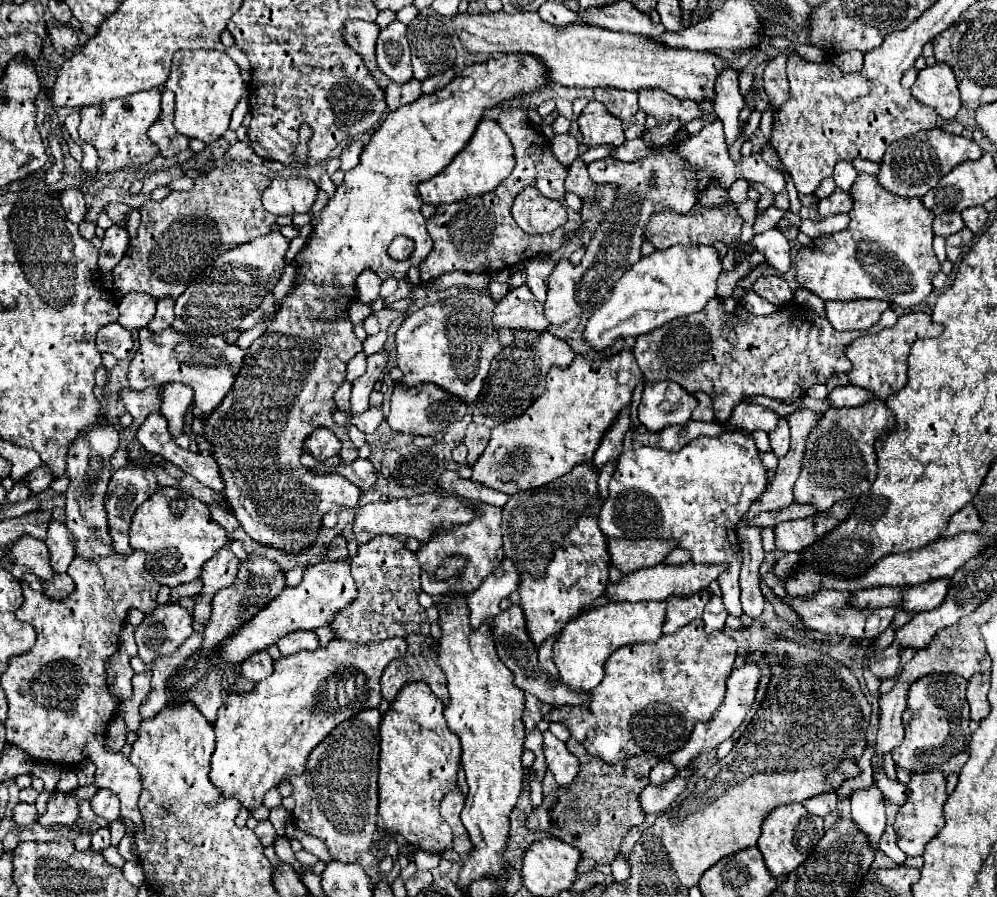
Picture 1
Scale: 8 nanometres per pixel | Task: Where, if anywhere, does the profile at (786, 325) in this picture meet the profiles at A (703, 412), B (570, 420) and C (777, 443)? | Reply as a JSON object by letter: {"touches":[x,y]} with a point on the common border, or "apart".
{"A":{"touches":[711,401]},"B":{"touches":[637,364]},"C":"apart"}

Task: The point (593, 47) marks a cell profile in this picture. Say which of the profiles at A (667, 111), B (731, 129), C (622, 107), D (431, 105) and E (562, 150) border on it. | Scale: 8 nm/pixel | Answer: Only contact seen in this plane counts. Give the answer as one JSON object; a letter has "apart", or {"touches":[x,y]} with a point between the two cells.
{"A":{"touches":[669,93]},"B":{"touches":[716,83]},"C":{"touches":[617,88]},"D":{"touches":[528,53]},"E":"apart"}

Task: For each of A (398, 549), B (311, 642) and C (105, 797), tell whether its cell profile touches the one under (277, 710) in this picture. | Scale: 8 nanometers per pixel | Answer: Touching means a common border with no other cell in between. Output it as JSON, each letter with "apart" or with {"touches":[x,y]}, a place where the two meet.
{"A":{"touches":[369,642]},"B":{"touches":[300,651]},"C":"apart"}

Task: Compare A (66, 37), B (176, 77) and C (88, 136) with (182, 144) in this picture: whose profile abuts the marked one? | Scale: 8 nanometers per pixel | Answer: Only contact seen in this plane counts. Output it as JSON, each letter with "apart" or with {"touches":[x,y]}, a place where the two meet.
{"A":"apart","B":{"touches":[173,115]},"C":{"touches":[153,123]}}

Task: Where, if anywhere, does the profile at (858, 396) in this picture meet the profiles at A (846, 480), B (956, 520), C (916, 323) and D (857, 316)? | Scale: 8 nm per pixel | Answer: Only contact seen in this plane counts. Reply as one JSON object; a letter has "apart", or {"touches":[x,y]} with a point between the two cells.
{"A":{"touches":[852,406]},"B":"apart","C":{"touches":[863,389]},"D":"apart"}

